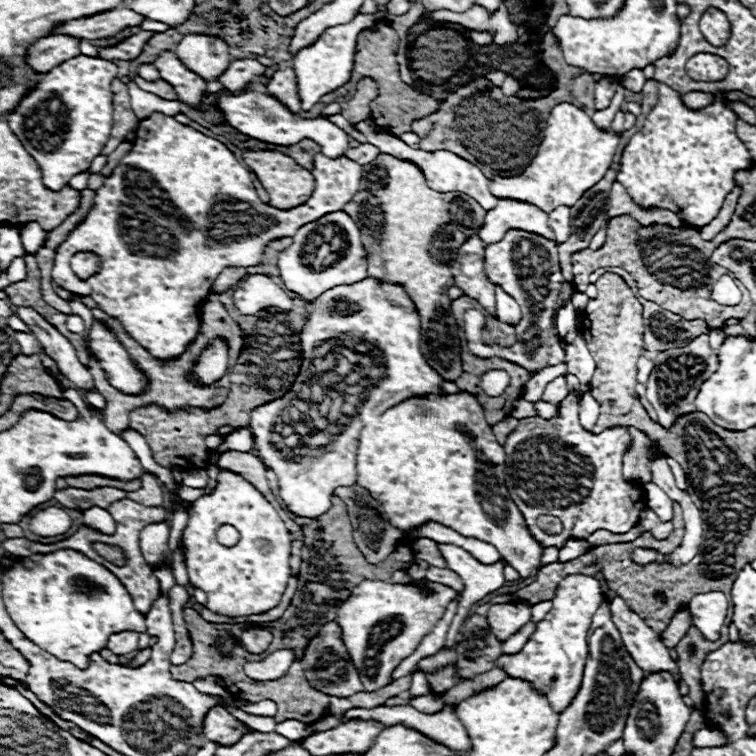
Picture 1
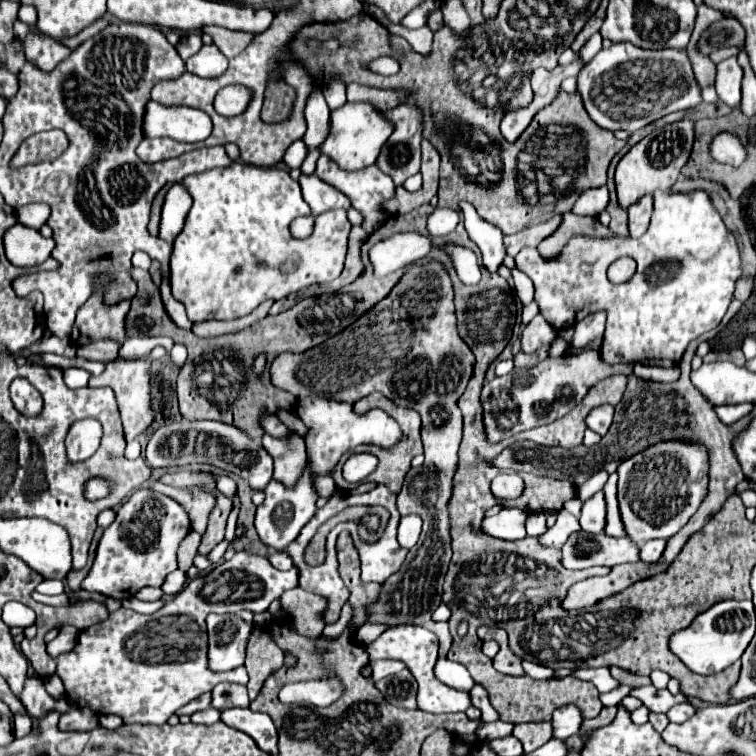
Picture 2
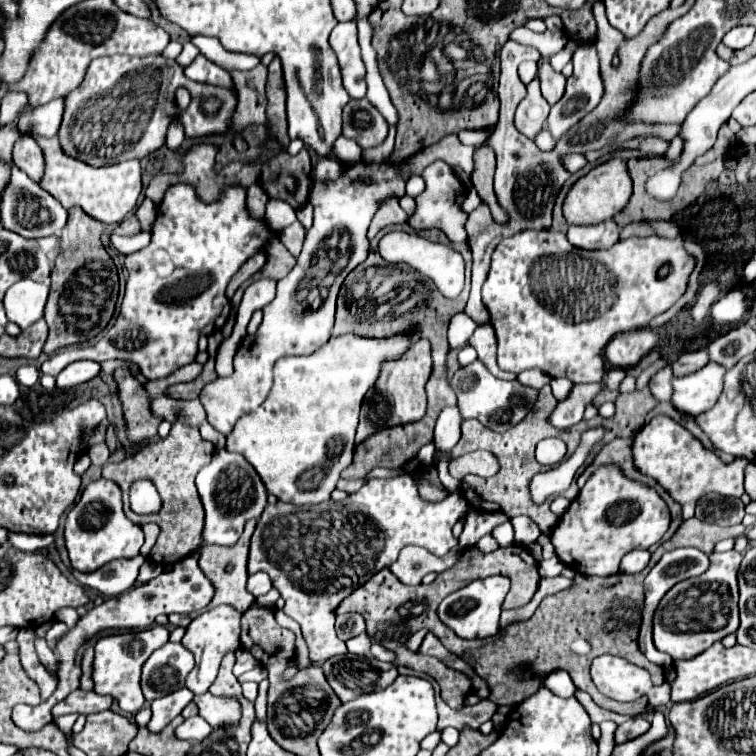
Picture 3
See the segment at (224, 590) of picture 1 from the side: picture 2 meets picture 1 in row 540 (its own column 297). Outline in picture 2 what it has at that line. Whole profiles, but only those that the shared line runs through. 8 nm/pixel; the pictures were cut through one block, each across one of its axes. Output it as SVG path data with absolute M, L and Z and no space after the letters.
M233 161L230 168L214 168L210 172L202 172L202 174L194 174L188 176L186 180L182 180L182 184L188 188L188 192L194 198L194 204L188 212L184 230L178 234L178 238L174 240L174 252L170 258L170 284L172 284L172 294L176 300L180 300L186 306L188 318L192 322L202 322L202 320L234 320L240 316L250 314L256 306L260 306L264 300L272 298L272 300L280 300L292 292L298 292L300 288L306 288L310 284L324 284L324 282L332 282L340 276L342 268L344 268L344 258L346 258L346 248L348 248L348 234L350 234L350 220L346 216L346 210L330 210L324 212L320 216L314 218L314 232L304 238L304 240L296 240L290 234L290 224L294 218L298 216L308 216L310 214L310 206L304 202L302 194L300 194L300 186L296 180L292 180L288 176L288 170L280 170L280 168L258 168L258 166L250 166L250 164L242 164L242 162Z

